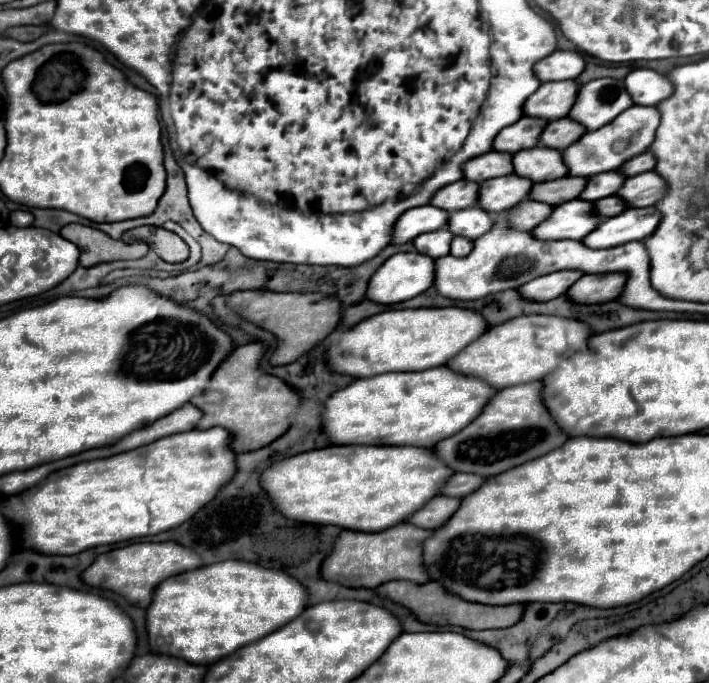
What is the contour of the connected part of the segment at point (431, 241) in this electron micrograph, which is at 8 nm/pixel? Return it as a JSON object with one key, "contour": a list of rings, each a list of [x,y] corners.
{"contour":[[[437,229],[437,231],[423,233],[423,235],[415,237],[413,245],[421,255],[427,255],[431,259],[439,259],[443,255],[449,255],[451,239],[453,239],[453,235],[447,229]]]}

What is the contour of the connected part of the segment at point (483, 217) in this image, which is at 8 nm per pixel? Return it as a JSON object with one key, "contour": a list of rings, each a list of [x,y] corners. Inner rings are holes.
{"contour":[[[479,207],[453,211],[449,213],[449,221],[447,221],[447,229],[453,235],[461,235],[471,241],[475,241],[479,235],[485,235],[491,227],[493,227],[493,219]]]}

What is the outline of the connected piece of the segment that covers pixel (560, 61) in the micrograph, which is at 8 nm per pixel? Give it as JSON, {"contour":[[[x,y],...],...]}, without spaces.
{"contour":[[[553,51],[545,59],[537,61],[533,67],[535,77],[541,83],[575,79],[583,69],[585,69],[585,61],[577,51]]]}

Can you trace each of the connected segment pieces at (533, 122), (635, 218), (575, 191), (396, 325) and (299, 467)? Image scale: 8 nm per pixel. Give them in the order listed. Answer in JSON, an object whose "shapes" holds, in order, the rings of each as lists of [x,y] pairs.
{"shapes":[[[[521,117],[517,123],[505,127],[493,141],[495,151],[507,151],[507,153],[517,153],[523,149],[531,149],[539,143],[539,135],[547,121],[543,119],[533,119],[533,117]]],[[[655,207],[625,209],[611,219],[603,219],[601,225],[581,241],[593,249],[609,249],[629,241],[643,241],[657,229],[659,217],[661,215]]],[[[563,177],[563,179],[555,179],[547,183],[535,183],[531,187],[529,199],[549,203],[551,207],[555,207],[565,201],[577,199],[585,187],[585,181],[587,179],[579,179],[579,177]]],[[[387,309],[345,331],[327,351],[327,367],[355,379],[389,371],[425,371],[445,365],[483,331],[487,331],[483,317],[469,309]]],[[[329,445],[273,463],[259,483],[287,519],[375,533],[403,523],[431,497],[439,495],[451,475],[453,471],[431,449]]]]}

